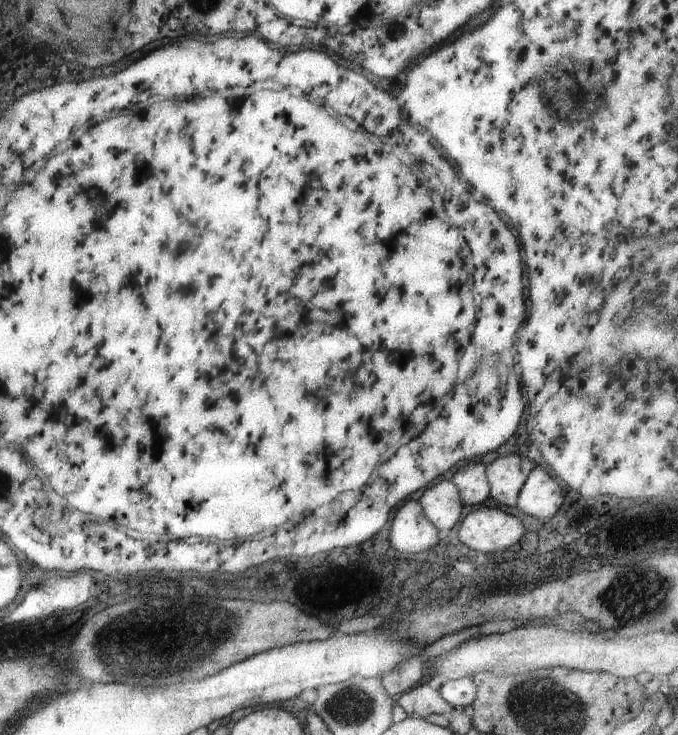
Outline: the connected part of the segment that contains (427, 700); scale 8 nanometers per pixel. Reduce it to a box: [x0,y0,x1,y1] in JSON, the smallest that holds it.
[397,683,455,718]

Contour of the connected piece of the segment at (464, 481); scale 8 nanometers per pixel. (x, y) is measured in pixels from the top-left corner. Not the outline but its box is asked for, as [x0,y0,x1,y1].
[452,463,490,506]

